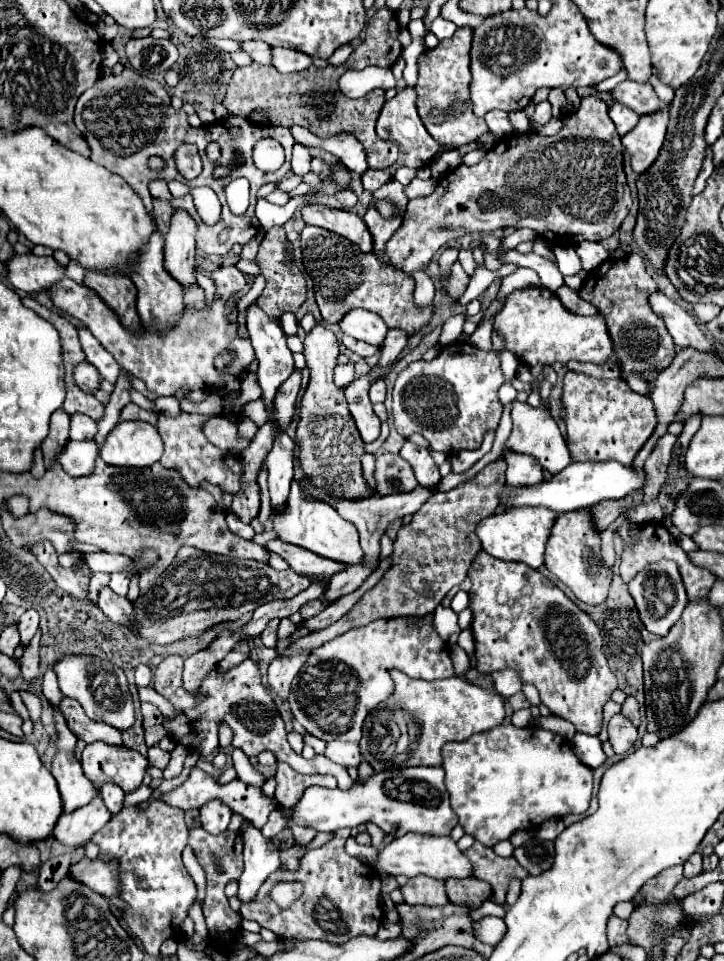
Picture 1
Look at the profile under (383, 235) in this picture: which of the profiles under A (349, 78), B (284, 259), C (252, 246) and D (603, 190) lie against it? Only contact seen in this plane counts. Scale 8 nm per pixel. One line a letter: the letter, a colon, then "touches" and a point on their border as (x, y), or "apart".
A: apart
B: apart
C: apart
D: touches (387, 243)

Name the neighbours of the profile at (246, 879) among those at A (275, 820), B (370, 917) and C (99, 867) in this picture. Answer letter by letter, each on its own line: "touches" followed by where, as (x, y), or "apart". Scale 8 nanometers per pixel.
A: touches (264, 836)
B: touches (254, 898)
C: apart

